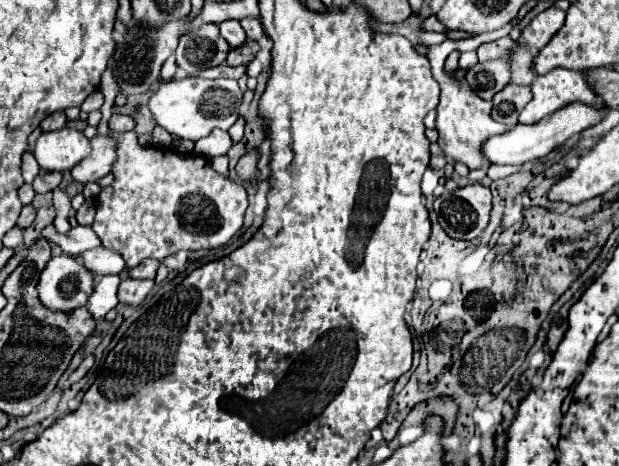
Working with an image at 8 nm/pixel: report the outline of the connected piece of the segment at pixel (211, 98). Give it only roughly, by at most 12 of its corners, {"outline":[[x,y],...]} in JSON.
{"outline":[[234,79],[160,81],[148,107],[170,135],[198,141],[238,119]]}

